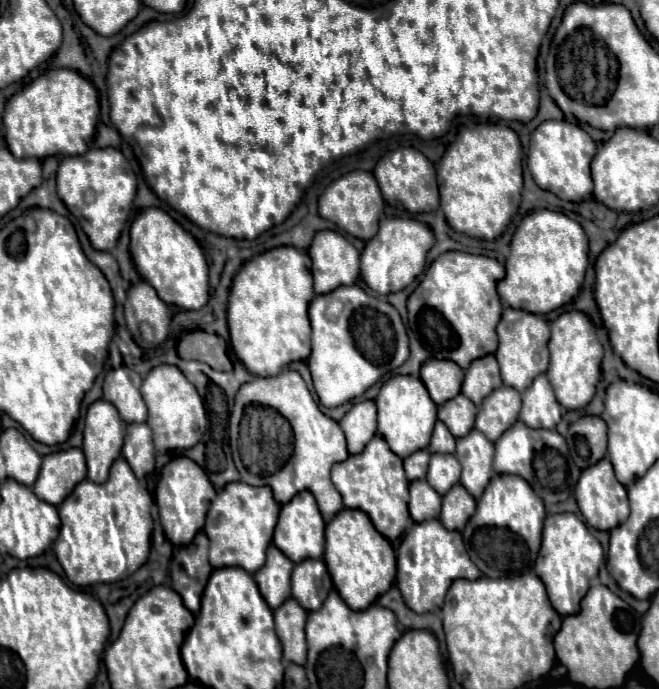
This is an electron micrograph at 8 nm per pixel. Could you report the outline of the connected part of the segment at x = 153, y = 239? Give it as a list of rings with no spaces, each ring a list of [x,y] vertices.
[[[146,208],[130,228],[130,254],[144,280],[156,288],[160,300],[184,310],[200,310],[208,302],[208,266],[203,249],[190,232],[160,208]]]

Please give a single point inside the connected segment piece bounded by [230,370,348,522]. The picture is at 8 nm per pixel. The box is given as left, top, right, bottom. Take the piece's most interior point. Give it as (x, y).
(318, 441)

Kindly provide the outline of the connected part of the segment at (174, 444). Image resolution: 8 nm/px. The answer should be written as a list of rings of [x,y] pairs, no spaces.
[[[160,364],[152,368],[140,388],[144,402],[148,406],[148,426],[154,432],[154,446],[158,452],[168,450],[186,450],[200,442],[202,434],[208,428],[206,410],[196,388],[186,380],[186,376],[170,364]]]

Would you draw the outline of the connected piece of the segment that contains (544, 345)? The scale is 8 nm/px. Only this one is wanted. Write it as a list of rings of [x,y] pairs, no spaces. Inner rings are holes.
[[[506,306],[502,312],[502,320],[496,326],[496,334],[498,334],[496,358],[500,364],[504,386],[524,392],[524,388],[528,388],[528,384],[532,384],[532,380],[538,374],[544,374],[548,370],[550,324],[544,320],[544,316],[536,316],[536,314]]]

